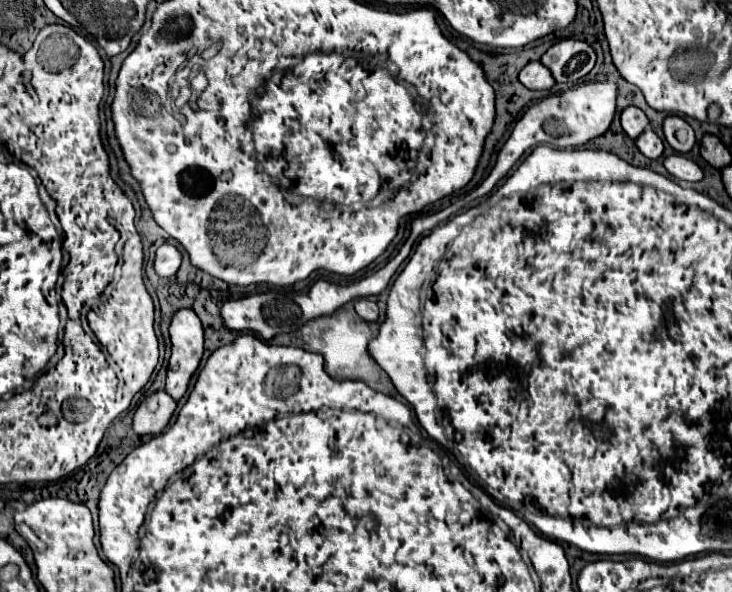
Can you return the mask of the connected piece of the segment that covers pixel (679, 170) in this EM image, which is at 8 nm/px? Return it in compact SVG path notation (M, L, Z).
M679 153L665 157L665 169L673 177L683 179L683 181L693 181L695 183L695 181L701 181L703 179L701 167L695 161L691 161L691 159L687 159L685 155L679 155Z

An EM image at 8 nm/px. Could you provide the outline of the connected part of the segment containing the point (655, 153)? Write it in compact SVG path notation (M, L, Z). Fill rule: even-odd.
M647 129L643 135L639 135L635 139L635 145L649 159L659 159L663 155L663 141L651 129Z

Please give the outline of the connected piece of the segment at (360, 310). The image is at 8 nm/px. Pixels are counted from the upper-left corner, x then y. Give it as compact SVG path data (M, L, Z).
M369 299L357 301L355 311L357 311L357 315L363 317L365 321L377 321L377 319L379 319L379 307L377 307L377 303L373 303L373 301L369 301Z

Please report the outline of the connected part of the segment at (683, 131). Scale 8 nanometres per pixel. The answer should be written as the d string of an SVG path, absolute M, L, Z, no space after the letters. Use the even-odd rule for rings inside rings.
M677 115L665 117L663 133L665 133L667 143L679 153L687 153L695 145L695 133L683 117L677 117Z

